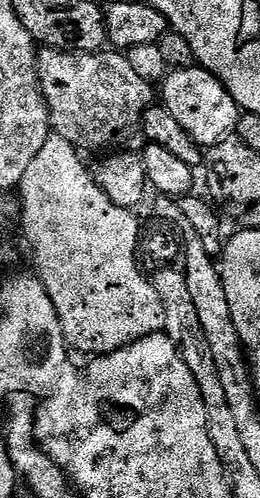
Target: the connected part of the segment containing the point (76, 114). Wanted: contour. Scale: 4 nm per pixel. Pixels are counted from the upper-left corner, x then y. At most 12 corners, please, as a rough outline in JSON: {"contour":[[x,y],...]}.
{"contour":[[41,48],[51,132],[124,147],[154,104],[120,51]]}

